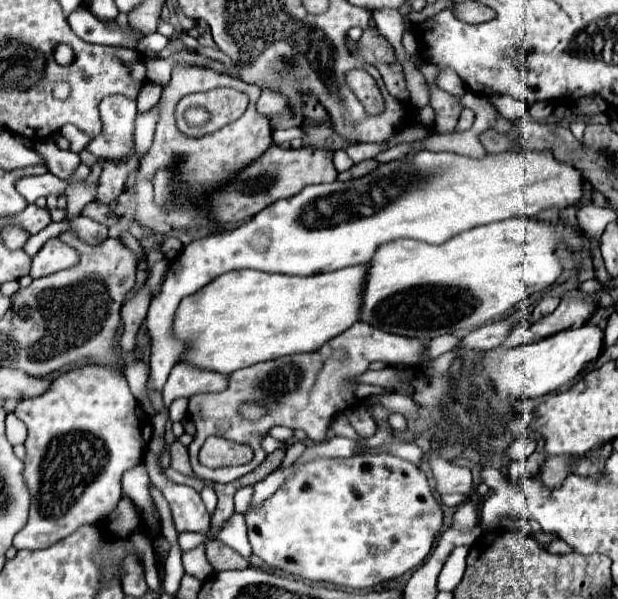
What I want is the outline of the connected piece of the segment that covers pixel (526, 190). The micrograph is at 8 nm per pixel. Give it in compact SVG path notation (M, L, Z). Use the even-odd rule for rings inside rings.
M420 151L414 155L414 159L410 161L392 161L392 163L386 163L386 165L380 165L378 169L374 169L370 175L364 175L360 179L352 179L352 181L346 181L346 183L340 183L340 181L334 181L334 183L326 183L326 185L310 185L306 189L302 189L298 195L290 197L290 199L282 199L282 201L276 201L272 203L270 207L266 207L264 211L260 211L258 215L254 215L248 223L232 229L232 231L224 231L224 233L214 233L214 235L208 235L204 239L196 239L192 241L190 245L186 245L182 249L182 253L170 261L168 265L168 273L166 273L166 279L162 283L162 289L158 295L152 297L152 303L150 303L150 309L148 309L148 317L146 317L146 327L148 327L148 333L152 337L152 353L150 353L150 379L148 379L148 385L146 385L146 399L150 399L150 395L154 391L162 391L172 367L180 361L180 353L182 353L182 345L180 341L174 341L172 337L172 319L174 319L174 313L176 313L176 307L178 303L190 295L190 293L196 293L200 287L204 287L206 283L210 283L212 279L216 279L218 275L224 275L228 271L236 271L236 269L260 269L260 271L266 271L266 273L290 273L290 275L316 275L316 273L328 273L328 271L334 271L334 269L342 269L342 267L350 267L350 265L364 265L372 259L376 247L380 247L382 243L388 243L388 241L394 241L394 239L416 239L416 241L422 241L422 243L432 243L432 245L440 245L444 241L448 241L452 235L458 235L466 229L472 229L472 227L478 227L478 225L486 225L486 223L494 223L494 221L502 221L502 219L508 219L508 217L534 217L538 213L542 213L544 209L564 209L564 207L580 207L580 197L582 197L582 173L570 165L564 165L564 163L558 163L550 151L524 151L524 153L498 153L498 155L486 155L482 159L470 159L470 157L464 157L464 155L456 155L456 153L432 153L432 151Z

